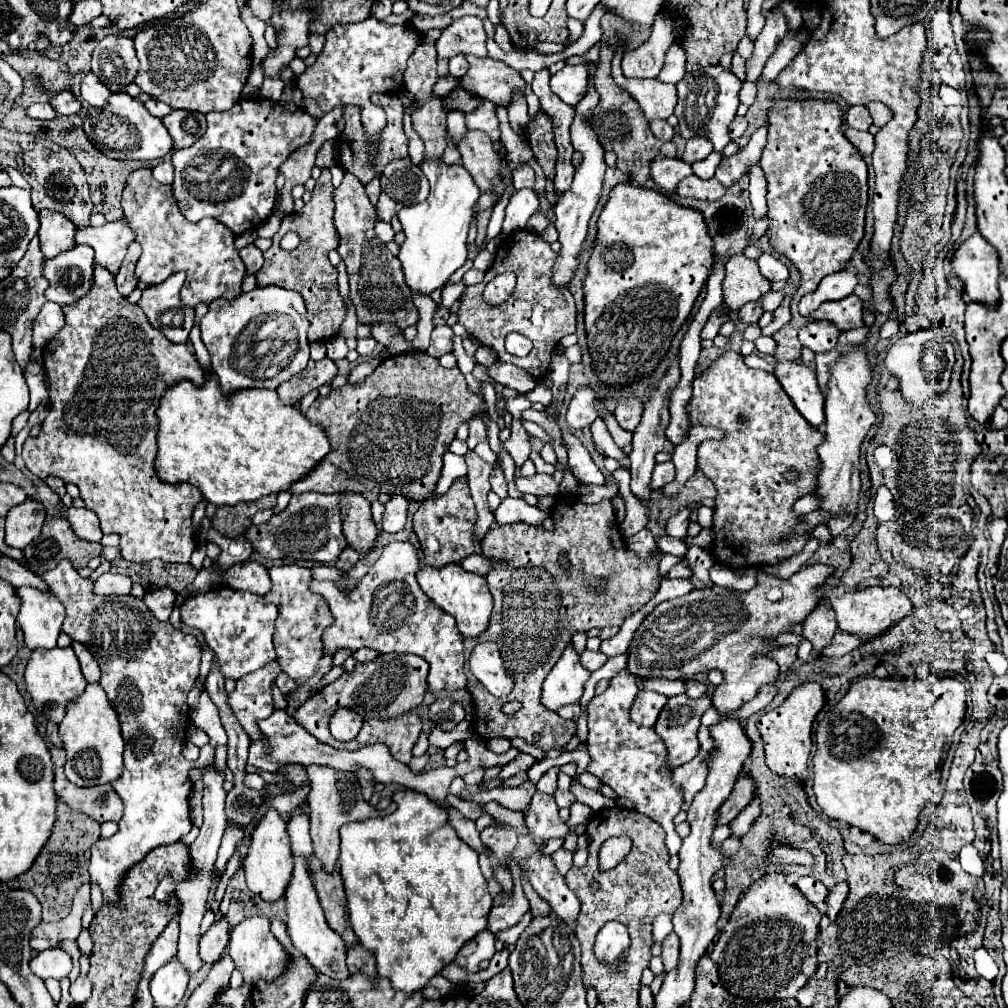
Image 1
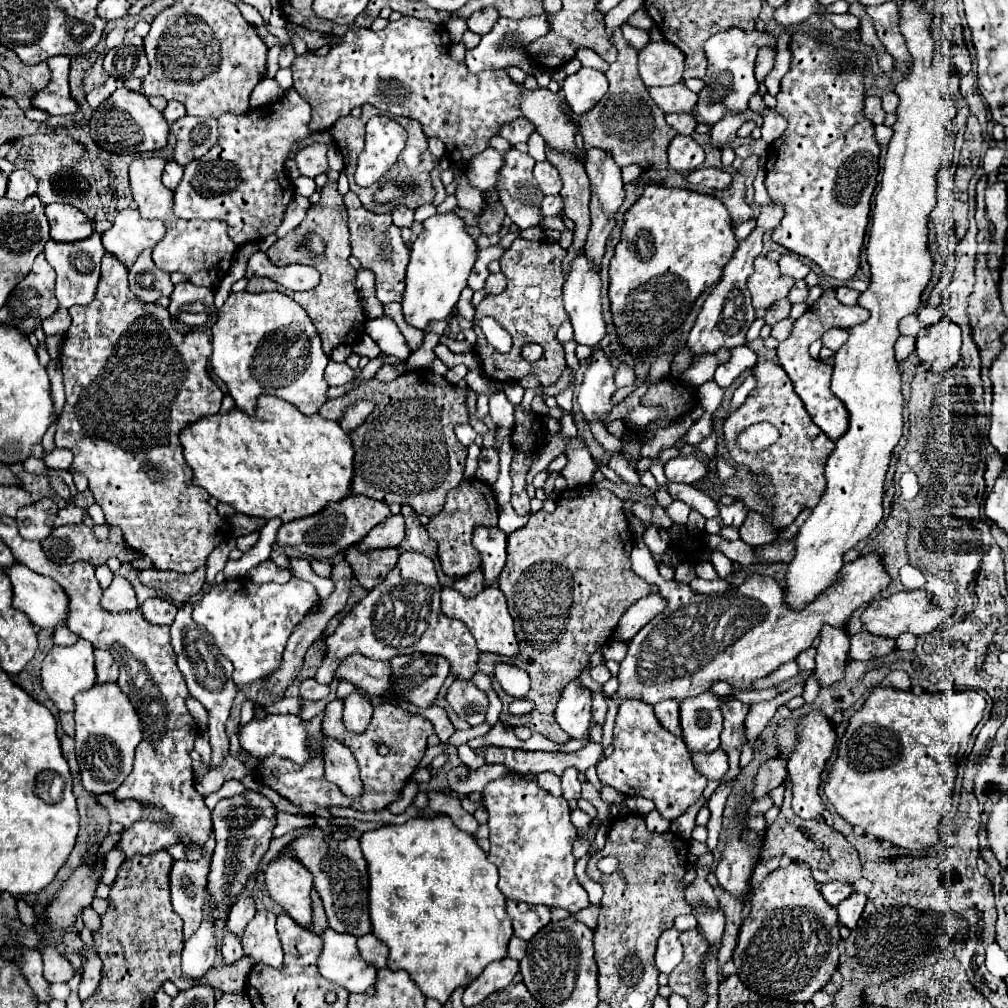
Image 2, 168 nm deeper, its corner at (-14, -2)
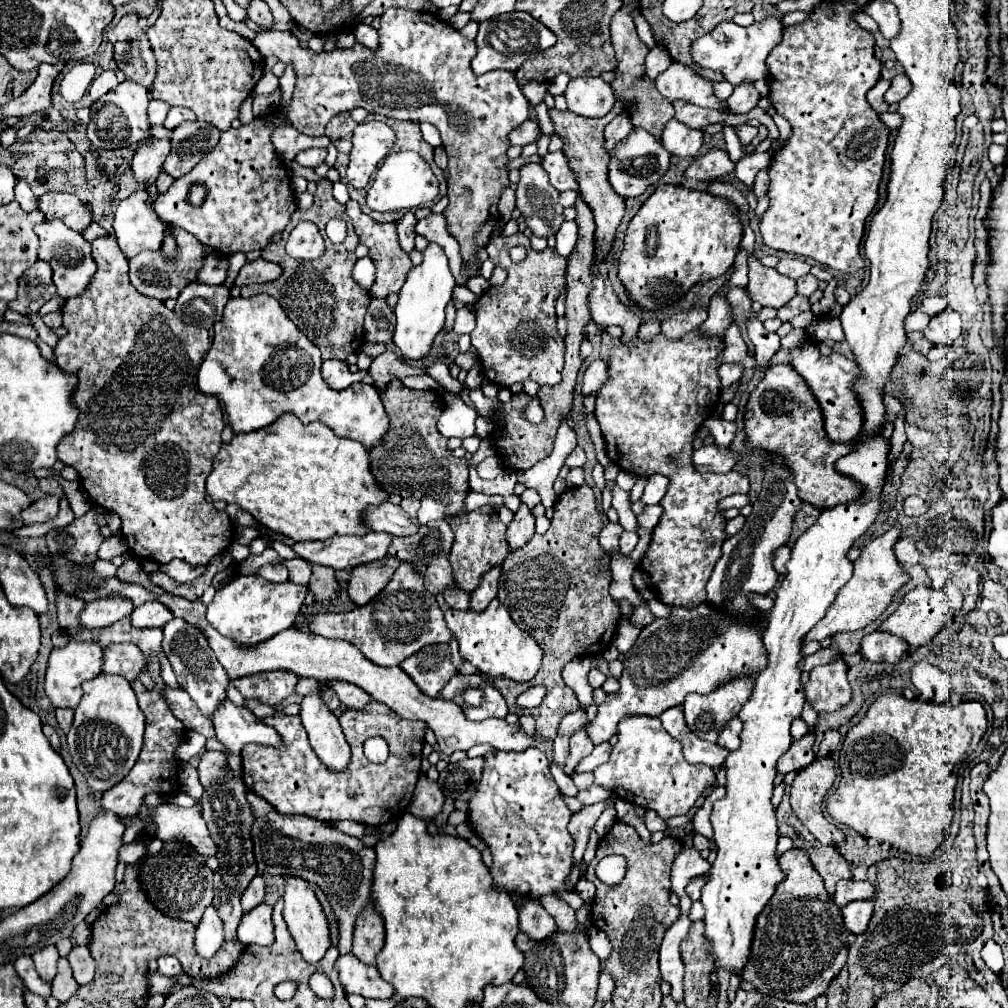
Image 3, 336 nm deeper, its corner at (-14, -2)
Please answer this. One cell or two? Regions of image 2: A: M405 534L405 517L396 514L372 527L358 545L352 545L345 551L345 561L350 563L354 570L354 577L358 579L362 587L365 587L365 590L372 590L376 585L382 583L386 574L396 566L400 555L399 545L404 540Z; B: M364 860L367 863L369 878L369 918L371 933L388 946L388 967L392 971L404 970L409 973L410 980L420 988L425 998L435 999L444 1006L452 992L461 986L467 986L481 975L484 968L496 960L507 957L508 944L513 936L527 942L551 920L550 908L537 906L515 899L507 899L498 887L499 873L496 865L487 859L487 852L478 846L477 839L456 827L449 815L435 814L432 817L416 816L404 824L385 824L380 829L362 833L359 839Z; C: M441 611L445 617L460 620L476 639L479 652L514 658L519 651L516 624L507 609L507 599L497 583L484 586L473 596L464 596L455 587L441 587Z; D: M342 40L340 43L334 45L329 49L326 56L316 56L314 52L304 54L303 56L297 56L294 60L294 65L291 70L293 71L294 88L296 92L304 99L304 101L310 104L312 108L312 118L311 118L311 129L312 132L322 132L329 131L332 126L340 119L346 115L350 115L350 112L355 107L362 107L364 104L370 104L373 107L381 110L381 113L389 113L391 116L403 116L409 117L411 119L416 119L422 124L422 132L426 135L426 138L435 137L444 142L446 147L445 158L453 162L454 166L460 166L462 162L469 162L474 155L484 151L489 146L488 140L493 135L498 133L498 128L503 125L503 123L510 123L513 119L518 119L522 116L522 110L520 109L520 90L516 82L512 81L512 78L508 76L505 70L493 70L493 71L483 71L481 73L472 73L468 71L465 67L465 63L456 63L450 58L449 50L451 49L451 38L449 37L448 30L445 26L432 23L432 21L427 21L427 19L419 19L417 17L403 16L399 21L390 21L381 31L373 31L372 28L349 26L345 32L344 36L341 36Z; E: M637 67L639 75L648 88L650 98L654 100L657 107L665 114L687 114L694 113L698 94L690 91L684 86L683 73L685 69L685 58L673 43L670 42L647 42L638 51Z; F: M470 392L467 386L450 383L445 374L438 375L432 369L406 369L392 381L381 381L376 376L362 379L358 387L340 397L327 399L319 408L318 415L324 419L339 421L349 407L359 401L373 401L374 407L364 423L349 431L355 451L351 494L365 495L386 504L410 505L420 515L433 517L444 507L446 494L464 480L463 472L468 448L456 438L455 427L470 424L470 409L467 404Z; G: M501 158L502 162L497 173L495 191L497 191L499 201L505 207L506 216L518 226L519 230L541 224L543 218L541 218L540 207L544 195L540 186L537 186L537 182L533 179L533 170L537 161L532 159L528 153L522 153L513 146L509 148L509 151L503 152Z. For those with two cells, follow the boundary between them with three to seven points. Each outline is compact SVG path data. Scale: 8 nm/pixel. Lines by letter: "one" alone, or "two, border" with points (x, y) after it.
A: two, border (358, 545), (361, 549), (384, 546), (398, 548)
B: two, border (507, 899), (505, 901), (505, 909), (511, 922), (513, 935)
C: one
D: one
E: two, border (682, 81), (679, 80), (669, 85), (654, 85), (649, 88)
F: one
G: one

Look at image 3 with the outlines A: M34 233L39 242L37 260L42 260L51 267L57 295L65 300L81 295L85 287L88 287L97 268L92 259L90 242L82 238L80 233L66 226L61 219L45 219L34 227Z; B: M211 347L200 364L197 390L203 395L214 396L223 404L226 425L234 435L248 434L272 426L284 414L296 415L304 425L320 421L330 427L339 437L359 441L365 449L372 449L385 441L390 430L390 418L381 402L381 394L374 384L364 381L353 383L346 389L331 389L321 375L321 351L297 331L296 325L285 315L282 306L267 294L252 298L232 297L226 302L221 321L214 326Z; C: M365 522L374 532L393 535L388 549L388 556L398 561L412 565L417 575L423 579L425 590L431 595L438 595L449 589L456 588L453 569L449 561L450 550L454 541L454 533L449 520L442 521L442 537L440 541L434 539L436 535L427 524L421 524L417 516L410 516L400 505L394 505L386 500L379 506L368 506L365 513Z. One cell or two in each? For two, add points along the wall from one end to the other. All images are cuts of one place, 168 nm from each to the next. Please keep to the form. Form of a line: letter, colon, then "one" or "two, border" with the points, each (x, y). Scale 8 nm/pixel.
A: one
B: one
C: two, border (421, 524), (414, 534), (395, 536), (393, 538)

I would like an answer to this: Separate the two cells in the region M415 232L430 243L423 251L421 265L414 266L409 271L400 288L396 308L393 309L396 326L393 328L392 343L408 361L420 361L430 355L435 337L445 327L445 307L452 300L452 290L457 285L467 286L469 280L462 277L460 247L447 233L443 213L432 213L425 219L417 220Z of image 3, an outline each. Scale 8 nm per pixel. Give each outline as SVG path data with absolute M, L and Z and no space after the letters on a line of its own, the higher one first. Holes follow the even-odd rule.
M432 213L425 219L417 220L415 232L426 238L428 242L436 243L436 245L442 247L446 258L448 258L448 266L450 266L450 272L455 279L456 286L467 286L469 279L464 279L460 271L460 247L457 245L457 241L453 240L453 237L447 233L446 219L443 213Z
M429 243L423 251L421 265L414 266L399 291L396 308L396 326L393 328L392 343L400 355L408 361L420 361L430 355L435 337L445 326L445 307L452 300L455 279L448 266L448 258L442 247Z

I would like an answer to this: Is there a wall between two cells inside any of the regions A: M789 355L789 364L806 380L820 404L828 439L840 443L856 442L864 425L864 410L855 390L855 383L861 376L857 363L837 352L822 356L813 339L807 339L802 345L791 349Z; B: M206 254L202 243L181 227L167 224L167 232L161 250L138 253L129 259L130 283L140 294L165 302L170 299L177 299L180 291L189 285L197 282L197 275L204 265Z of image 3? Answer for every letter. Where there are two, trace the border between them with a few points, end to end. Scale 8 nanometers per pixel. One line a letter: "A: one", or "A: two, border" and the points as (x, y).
A: one
B: two, border (172, 226), (170, 231), (176, 245), (176, 252), (168, 258), (161, 249)

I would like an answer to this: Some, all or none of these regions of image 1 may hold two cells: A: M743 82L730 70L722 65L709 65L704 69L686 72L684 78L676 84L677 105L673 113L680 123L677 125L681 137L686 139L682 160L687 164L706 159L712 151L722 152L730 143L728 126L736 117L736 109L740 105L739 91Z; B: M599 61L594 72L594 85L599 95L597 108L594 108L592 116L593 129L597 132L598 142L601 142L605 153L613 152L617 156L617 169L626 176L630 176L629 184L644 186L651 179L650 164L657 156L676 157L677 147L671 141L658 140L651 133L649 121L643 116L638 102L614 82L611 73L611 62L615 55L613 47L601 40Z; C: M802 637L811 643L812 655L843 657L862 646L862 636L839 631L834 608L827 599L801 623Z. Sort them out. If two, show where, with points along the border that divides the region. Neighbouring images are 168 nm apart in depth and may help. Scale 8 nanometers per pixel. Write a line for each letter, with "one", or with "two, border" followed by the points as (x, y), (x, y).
A: two, border (686, 140), (694, 135), (704, 135), (711, 142), (714, 149)
B: one
C: two, border (838, 630), (833, 634), (829, 643), (820, 654)

